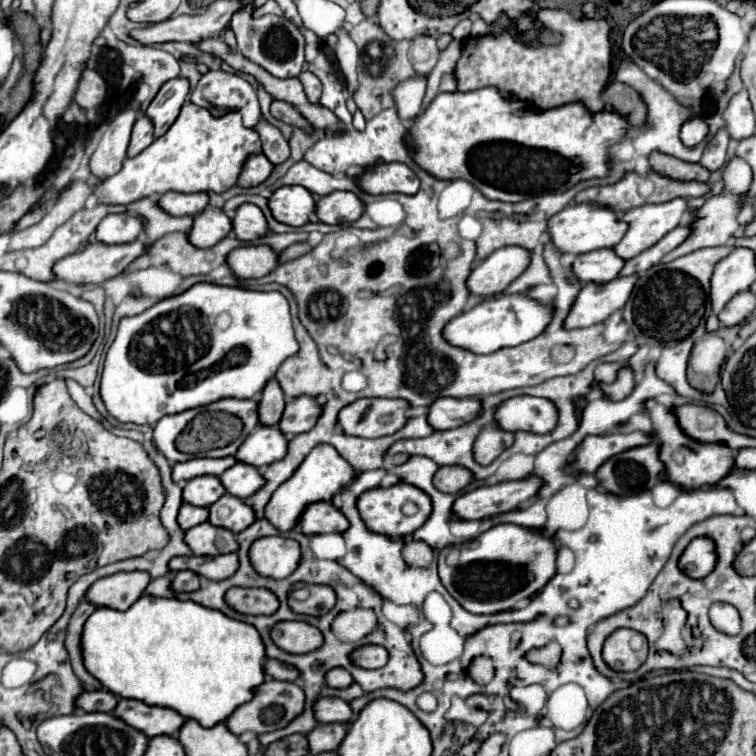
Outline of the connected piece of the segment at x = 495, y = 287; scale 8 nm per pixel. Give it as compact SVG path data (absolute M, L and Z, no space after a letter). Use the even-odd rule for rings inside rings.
M506 246L492 252L468 276L468 292L472 296L492 298L502 294L512 280L516 280L528 266L530 254L520 246Z

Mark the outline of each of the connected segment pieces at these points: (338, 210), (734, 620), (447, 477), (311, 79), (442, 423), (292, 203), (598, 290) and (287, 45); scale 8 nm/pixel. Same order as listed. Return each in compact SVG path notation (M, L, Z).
M332 192L318 198L316 216L324 224L352 224L362 216L364 204L352 192Z
M724 602L712 604L710 606L710 622L722 634L736 636L740 632L740 614L732 604L724 604Z
M442 466L434 474L434 486L440 492L456 494L472 482L472 474L462 466Z
M306 70L306 72L300 74L300 82L304 86L304 92L306 92L308 100L312 104L318 104L320 96L322 96L322 82L320 82L320 78L316 74L312 74L310 70Z
M438 398L428 408L428 424L434 430L450 430L470 422L480 414L480 402L472 398Z
M282 186L268 200L272 216L288 226L304 226L314 212L314 196L302 186Z
M638 276L614 278L608 284L586 284L576 296L564 320L566 330L586 328L604 322L612 312L620 310L636 284Z
M248 2L242 9L232 14L230 30L236 34L238 50L276 78L298 76L304 64L304 38L300 30L286 18L278 18L278 16L254 18L252 15L252 2Z

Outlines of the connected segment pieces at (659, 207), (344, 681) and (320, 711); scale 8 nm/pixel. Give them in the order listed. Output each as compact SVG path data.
M676 198L664 204L646 204L624 212L620 214L620 218L628 222L628 234L624 234L624 238L612 250L616 250L616 256L630 260L640 252L652 248L670 230L680 226L684 214L686 214L684 198Z
M332 668L324 678L330 688L346 688L352 684L352 676L346 668Z
M318 698L314 706L314 714L320 724L328 724L328 722L346 724L348 718L352 716L352 708L348 702L340 698Z

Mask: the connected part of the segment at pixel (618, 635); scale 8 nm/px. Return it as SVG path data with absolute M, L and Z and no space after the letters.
M620 628L612 632L602 648L602 658L612 666L612 670L620 672L634 672L638 670L648 656L648 642L646 636L630 630L630 628Z

